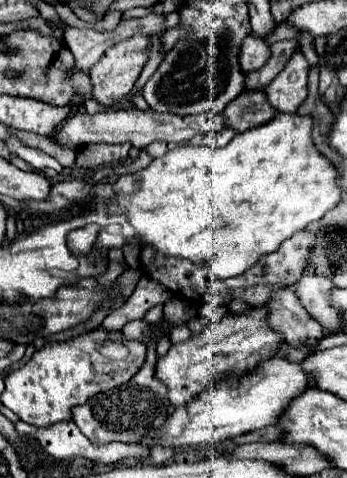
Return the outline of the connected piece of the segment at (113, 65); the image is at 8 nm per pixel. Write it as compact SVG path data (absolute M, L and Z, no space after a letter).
M134 35L126 41L120 41L112 47L108 47L102 55L102 59L90 69L90 83L92 83L92 93L90 97L100 103L102 107L112 107L120 103L128 93L132 91L136 79L142 73L142 67L148 59L148 45L150 45L150 35Z

